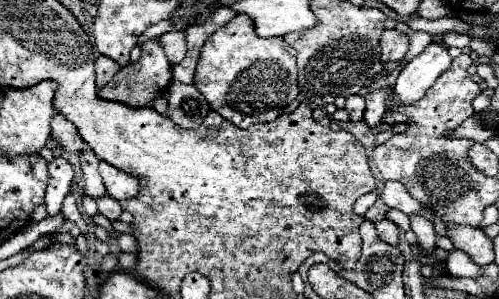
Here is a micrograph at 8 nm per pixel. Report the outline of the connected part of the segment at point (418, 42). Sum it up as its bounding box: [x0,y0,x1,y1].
[398,22,432,60]

